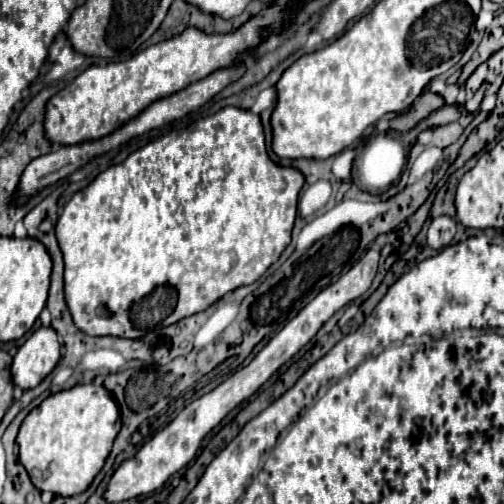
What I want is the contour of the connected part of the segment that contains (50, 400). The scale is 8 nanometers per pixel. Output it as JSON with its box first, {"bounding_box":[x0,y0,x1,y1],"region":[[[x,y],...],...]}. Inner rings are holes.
{"bounding_box":[17,385,121,497],"region":[[[75,385],[73,389],[59,391],[55,395],[49,395],[39,407],[35,407],[25,421],[21,423],[17,445],[19,445],[19,461],[27,469],[31,483],[41,491],[51,491],[55,495],[73,497],[83,493],[95,475],[101,471],[107,455],[111,453],[111,447],[121,429],[119,409],[115,405],[115,399],[111,393],[107,393],[105,387],[97,385]]]}

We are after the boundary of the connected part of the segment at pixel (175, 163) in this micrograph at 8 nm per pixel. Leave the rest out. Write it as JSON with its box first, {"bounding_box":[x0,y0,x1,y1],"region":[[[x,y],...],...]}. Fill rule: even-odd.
{"bounding_box":[55,107,305,339],"region":[[[225,107],[219,113],[189,125],[181,133],[167,133],[157,141],[151,141],[143,149],[137,149],[135,153],[131,153],[123,163],[111,165],[109,169],[99,173],[87,185],[87,189],[83,189],[83,195],[79,195],[79,191],[73,195],[73,199],[65,205],[55,225],[55,235],[65,263],[63,291],[75,325],[83,333],[93,337],[113,335],[113,337],[139,339],[139,337],[145,337],[149,331],[169,327],[181,321],[183,317],[205,311],[209,305],[213,305],[217,299],[221,299],[225,293],[237,287],[255,283],[279,259],[279,255],[291,241],[291,229],[297,217],[297,197],[303,183],[305,179],[297,169],[279,167],[269,159],[265,151],[265,135],[263,135],[259,115],[253,115],[251,111],[245,111],[239,107]]]}

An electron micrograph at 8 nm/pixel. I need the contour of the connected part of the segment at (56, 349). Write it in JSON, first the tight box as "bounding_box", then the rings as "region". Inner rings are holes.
{"bounding_box":[11,327,61,391],"region":[[[39,327],[19,347],[11,365],[13,385],[23,391],[37,387],[59,363],[61,345],[57,333],[51,327]]]}

